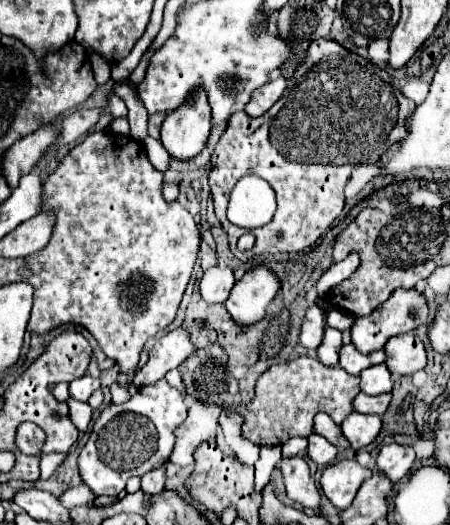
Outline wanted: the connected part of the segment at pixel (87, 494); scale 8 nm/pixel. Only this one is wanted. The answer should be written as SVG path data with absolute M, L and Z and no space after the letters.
M80 483L80 485L68 489L64 495L58 497L58 501L60 501L64 507L68 507L68 509L74 507L74 505L92 505L94 499L96 499L96 495L94 495L92 489L90 489L88 485L84 485L84 483Z

